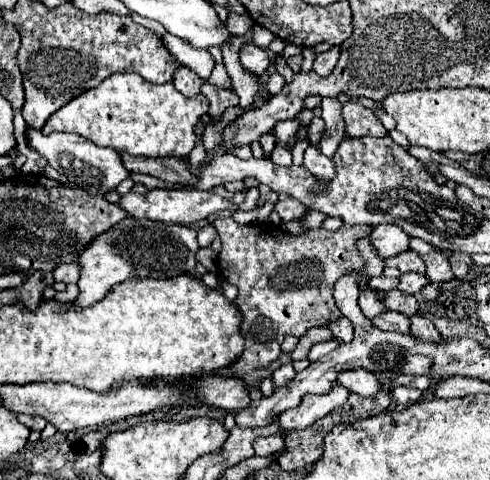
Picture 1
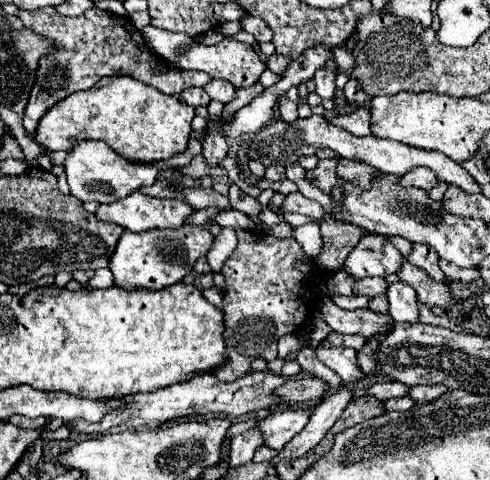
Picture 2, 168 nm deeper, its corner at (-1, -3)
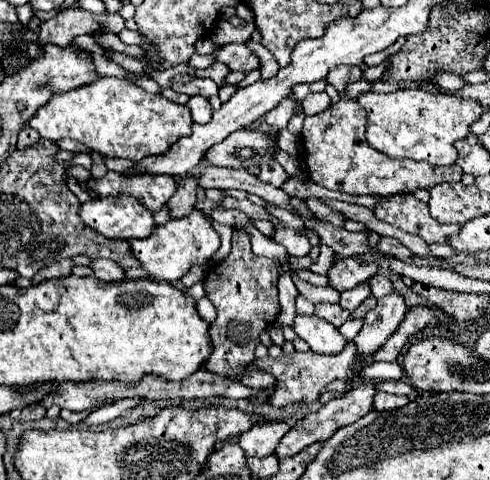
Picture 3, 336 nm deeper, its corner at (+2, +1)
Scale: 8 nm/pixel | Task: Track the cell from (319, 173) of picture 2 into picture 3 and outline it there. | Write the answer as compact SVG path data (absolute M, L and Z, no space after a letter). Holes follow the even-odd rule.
M412 193L380 197L372 211L380 221L386 221L406 233L420 235L426 243L446 243L450 237L458 235L462 227L434 221L428 213L428 205L418 201Z

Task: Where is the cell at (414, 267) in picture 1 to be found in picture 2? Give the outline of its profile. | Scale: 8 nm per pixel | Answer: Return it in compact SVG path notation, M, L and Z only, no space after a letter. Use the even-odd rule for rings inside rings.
M403 263L403 267L399 269L397 275L403 283L409 283L417 291L419 301L427 307L447 307L447 305L459 303L459 299L455 299L451 295L449 287L445 283L437 283L425 271L417 269L415 265Z

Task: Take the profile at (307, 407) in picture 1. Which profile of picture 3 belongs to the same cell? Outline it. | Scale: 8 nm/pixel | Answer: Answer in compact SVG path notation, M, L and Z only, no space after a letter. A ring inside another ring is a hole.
M284 421L256 423L252 429L240 435L240 447L244 449L246 457L266 457L274 453L284 433L288 433L288 423Z

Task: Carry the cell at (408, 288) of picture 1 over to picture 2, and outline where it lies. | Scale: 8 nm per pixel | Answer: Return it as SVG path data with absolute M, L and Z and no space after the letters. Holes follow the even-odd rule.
M403 281L391 283L387 287L387 299L389 299L389 311L395 321L417 321L417 297L415 289Z

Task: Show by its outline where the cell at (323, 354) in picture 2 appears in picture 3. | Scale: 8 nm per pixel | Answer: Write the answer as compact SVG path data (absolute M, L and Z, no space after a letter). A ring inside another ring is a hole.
M296 315L292 327L298 333L298 337L310 345L310 349L314 353L336 355L348 343L348 339L338 331L338 327L328 325L326 321L320 321L316 315L312 315L312 317Z

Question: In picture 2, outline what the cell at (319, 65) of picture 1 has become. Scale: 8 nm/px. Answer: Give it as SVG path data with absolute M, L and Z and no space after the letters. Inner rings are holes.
M317 71L315 73L315 93L321 97L321 99L331 99L333 97L333 91L335 91L335 75L333 71Z

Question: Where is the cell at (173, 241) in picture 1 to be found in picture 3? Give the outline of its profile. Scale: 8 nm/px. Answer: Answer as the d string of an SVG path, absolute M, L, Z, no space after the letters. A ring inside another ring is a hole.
M194 209L188 217L172 219L166 225L156 227L156 233L146 239L128 239L132 255L138 259L140 267L146 271L146 275L154 281L168 281L174 283L182 279L190 267L198 263L206 263L220 247L220 237L212 229L210 221L204 219L204 213L200 209Z

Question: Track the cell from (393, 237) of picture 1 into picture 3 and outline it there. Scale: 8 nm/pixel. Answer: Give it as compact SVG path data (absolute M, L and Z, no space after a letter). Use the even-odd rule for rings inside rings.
M344 257L344 259L338 259L338 263L330 267L330 271L328 271L330 285L338 291L352 289L358 283L370 281L378 273L378 269L380 267L376 261L366 263L366 261L358 261L352 257Z

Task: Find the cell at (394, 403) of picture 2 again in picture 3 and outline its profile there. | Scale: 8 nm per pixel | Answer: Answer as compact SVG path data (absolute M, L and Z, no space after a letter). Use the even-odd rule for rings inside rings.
M376 393L374 397L374 407L378 411L390 411L390 409L398 409L404 407L408 403L408 397L400 397L400 395L392 395L392 393Z

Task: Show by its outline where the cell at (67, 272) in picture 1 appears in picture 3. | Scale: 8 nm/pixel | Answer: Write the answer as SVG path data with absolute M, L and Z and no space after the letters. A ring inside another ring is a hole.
M92 259L88 267L94 271L94 277L100 281L122 281L124 279L124 271L112 261Z

